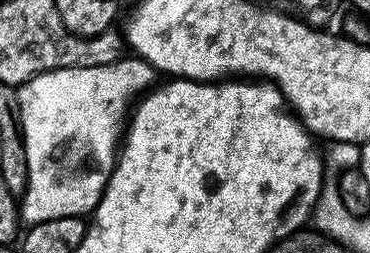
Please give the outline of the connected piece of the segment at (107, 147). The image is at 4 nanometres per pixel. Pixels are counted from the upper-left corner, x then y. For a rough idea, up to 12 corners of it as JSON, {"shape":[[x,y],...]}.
{"shape":[[123,56],[17,87],[27,227],[95,210],[132,99]]}

